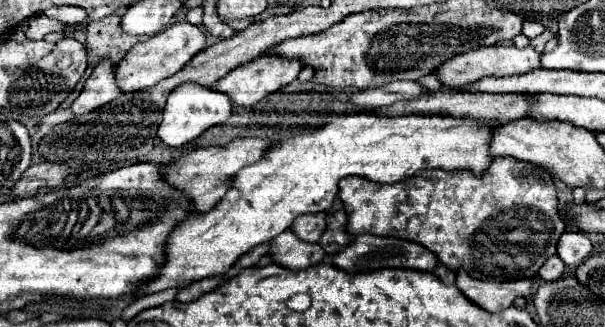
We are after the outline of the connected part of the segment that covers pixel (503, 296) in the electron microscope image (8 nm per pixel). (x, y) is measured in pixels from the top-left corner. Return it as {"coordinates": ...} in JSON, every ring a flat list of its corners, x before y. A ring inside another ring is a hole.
{"coordinates":[[458,271,456,287,474,303,478,303,486,311,502,311,514,305,516,297,528,297,534,287,534,279,518,279,518,281,480,281,470,277,466,271]]}

